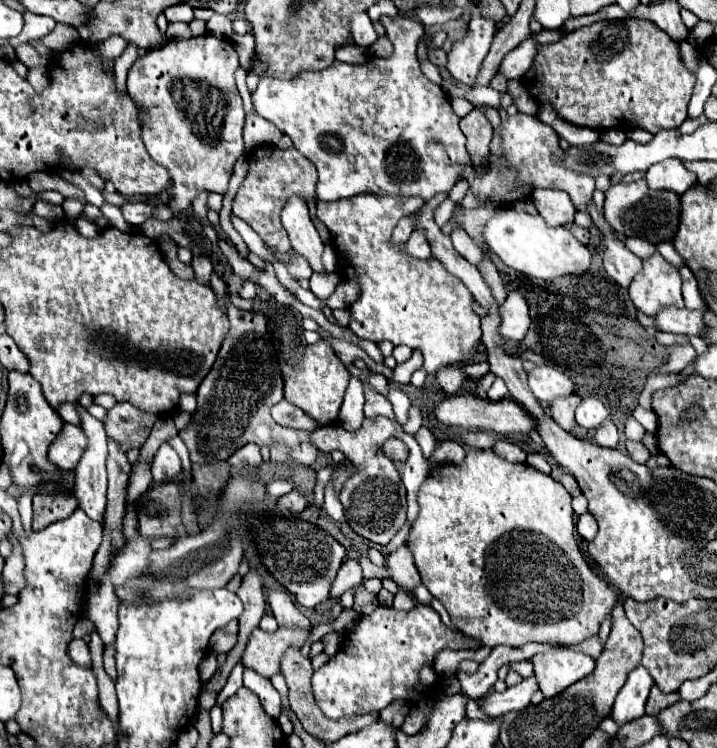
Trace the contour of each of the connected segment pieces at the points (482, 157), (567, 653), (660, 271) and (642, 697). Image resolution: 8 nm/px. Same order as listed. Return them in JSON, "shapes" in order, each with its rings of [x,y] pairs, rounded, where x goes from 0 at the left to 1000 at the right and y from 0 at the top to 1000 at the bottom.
{"shapes":[[[[662,144],[657,152],[643,158],[640,171],[651,184],[649,195],[660,214],[660,222],[665,225],[668,233],[676,233],[682,222],[682,190],[688,182],[688,171],[676,155],[676,147]]],[[[766,869],[741,880],[752,909],[752,922],[760,933],[782,928],[788,920],[821,904],[830,893],[830,882],[819,874],[799,869]]],[[[922,340],[897,348],[897,361],[883,372],[877,396],[886,412],[902,422],[916,422],[927,409],[953,412],[950,369]]],[[[888,890],[886,896],[877,898],[874,912],[861,928],[852,949],[852,960],[861,965],[861,971],[869,971],[874,965],[900,957],[900,939],[908,917],[911,917],[911,906],[897,890]]]]}

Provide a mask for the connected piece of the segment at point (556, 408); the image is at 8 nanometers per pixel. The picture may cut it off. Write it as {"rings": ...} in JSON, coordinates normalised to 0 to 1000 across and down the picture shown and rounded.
{"rings":[[[799,527],[794,532],[777,532],[777,537],[768,537],[768,556],[771,561],[791,578],[799,578],[799,572],[805,570],[802,564],[802,545],[808,543],[810,529]]]}

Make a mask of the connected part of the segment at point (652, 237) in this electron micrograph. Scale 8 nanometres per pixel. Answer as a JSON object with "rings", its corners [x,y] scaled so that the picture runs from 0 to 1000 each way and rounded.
{"rings":[[[900,238],[880,246],[858,246],[844,257],[841,270],[847,297],[872,316],[902,318],[908,326],[936,321],[947,299],[947,262],[930,254],[911,257],[902,251]]]}

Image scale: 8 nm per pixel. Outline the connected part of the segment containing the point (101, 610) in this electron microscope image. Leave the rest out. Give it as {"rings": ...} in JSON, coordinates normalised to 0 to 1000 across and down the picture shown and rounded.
{"rings":[[[146,765],[138,778],[138,791],[124,797],[121,802],[121,826],[132,832],[135,848],[144,856],[145,864],[160,858],[160,848],[166,837],[163,813],[166,813],[166,799],[160,797],[160,783],[155,778],[152,765]]]}

